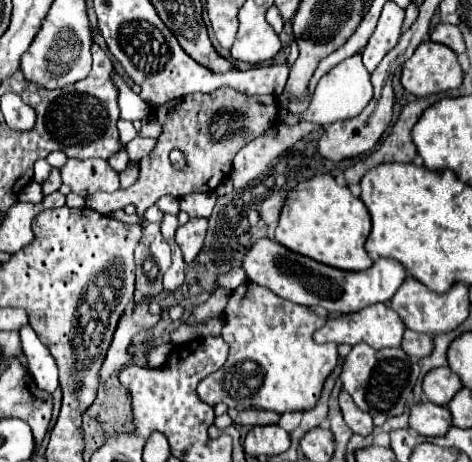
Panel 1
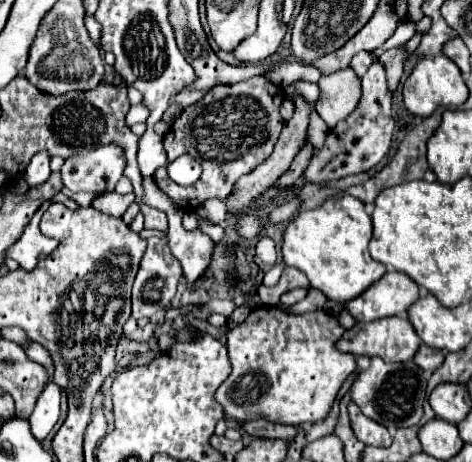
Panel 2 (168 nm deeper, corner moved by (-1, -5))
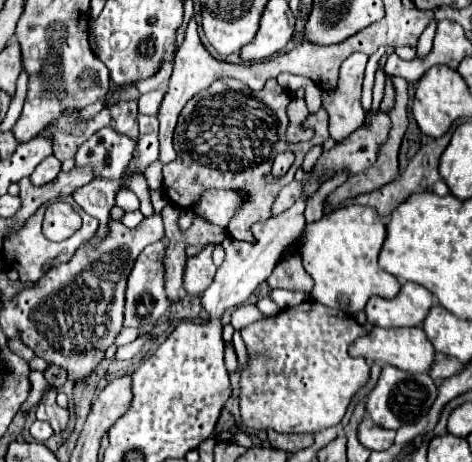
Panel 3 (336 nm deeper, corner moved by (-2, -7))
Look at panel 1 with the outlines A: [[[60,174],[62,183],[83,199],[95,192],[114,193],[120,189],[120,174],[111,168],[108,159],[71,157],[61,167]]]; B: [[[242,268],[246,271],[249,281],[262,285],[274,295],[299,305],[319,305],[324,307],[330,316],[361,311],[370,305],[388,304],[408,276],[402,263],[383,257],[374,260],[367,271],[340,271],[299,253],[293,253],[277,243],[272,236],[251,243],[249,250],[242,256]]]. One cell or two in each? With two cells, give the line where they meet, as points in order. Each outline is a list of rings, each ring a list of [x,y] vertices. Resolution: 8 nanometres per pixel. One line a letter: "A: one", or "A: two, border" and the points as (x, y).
A: one
B: one

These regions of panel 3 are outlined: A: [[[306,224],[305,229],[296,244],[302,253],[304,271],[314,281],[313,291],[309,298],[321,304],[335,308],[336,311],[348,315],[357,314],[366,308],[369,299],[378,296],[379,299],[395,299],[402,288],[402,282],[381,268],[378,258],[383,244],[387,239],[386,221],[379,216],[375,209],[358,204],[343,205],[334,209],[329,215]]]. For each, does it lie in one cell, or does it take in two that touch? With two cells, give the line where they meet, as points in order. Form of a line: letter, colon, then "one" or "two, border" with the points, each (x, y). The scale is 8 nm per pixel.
A: one

